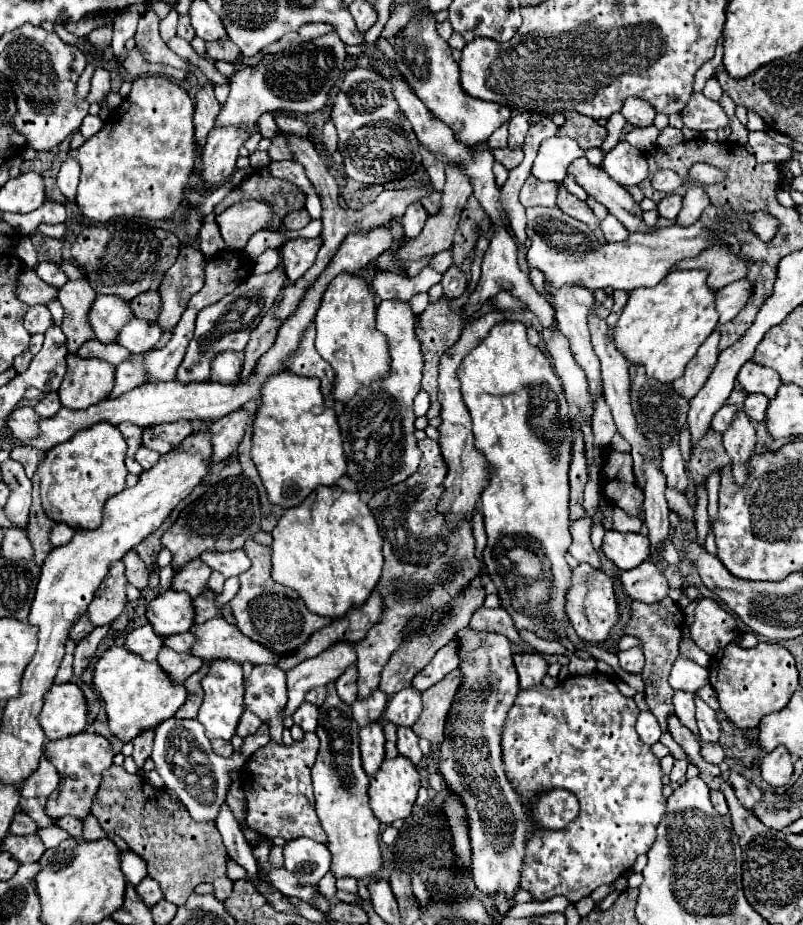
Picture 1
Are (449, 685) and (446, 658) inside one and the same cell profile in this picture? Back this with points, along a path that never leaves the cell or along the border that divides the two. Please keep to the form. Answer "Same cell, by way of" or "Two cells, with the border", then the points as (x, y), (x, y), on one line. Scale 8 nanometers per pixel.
Two cells, with the border (422, 692), (438, 683), (447, 673), (451, 673), (451, 671), (459, 668)

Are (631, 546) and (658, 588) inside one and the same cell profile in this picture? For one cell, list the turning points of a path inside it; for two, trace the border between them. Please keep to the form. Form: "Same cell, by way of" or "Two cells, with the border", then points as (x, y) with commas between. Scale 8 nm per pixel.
Two cells, with the border (618, 571), (634, 569), (635, 567), (637, 567), (637, 565), (643, 563), (643, 561), (650, 560)

